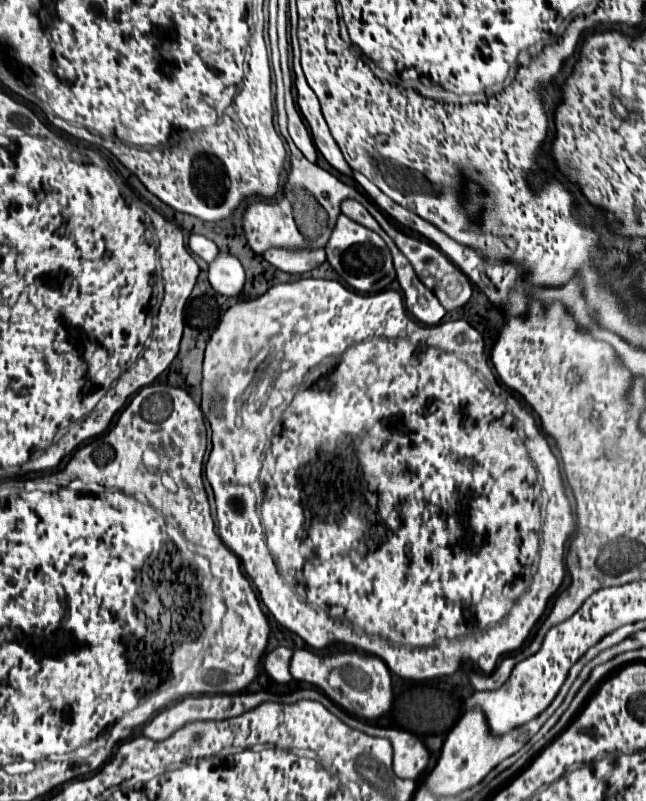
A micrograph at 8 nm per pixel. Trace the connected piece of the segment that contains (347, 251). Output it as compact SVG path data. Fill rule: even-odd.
M339 214L339 218L337 218L333 234L331 234L329 242L325 244L325 252L327 252L329 264L357 292L365 292L365 294L381 292L383 288L387 288L395 280L391 252L385 246L385 242L381 240L381 236L377 236L375 232L367 230L365 226L349 220L343 214Z

